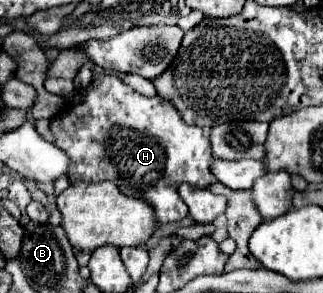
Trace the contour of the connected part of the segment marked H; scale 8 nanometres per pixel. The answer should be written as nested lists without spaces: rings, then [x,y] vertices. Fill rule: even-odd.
[[[97,73],[91,85],[85,89],[85,99],[51,119],[51,133],[55,135],[55,145],[67,149],[71,157],[69,169],[71,183],[111,181],[127,197],[149,201],[149,205],[155,209],[159,225],[175,223],[187,217],[187,205],[181,201],[177,193],[181,183],[209,187],[211,183],[217,181],[209,171],[213,155],[205,131],[201,127],[187,125],[169,101],[161,99],[159,95],[145,97],[131,89],[129,85],[125,85],[123,79],[113,73]]]

